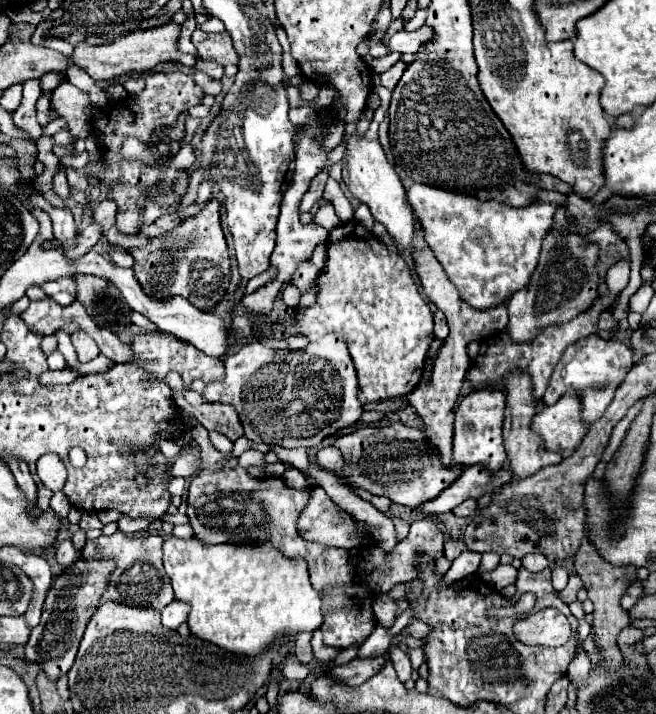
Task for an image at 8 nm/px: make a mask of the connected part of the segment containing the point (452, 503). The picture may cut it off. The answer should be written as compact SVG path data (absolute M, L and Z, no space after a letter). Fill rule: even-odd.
M464 468L462 476L452 486L448 486L438 498L422 504L420 510L426 516L452 512L464 500L468 500L468 498L476 500L486 492L498 490L500 486L508 484L510 480L512 480L512 472L508 472L508 468L500 468L498 474L484 472L484 468Z

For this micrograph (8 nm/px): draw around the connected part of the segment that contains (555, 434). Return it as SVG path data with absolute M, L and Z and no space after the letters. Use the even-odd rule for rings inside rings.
M576 392L564 394L556 404L544 406L532 420L532 430L542 436L548 450L566 456L580 446L586 428L580 416L580 396Z

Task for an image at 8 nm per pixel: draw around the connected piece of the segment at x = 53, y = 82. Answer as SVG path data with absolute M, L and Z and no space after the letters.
M48 72L40 78L40 86L44 88L42 94L52 94L60 84L62 84L62 76L58 72Z

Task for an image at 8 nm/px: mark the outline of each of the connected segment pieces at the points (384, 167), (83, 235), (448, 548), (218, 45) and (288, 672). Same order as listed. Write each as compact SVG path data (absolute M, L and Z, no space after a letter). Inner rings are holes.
M375 85L373 92L376 92L380 96L382 104L380 108L376 110L376 118L374 122L370 124L370 128L366 130L364 136L360 134L352 134L348 140L346 140L346 152L344 152L344 166L342 166L342 182L348 186L348 190L360 200L364 202L374 220L382 222L392 240L398 244L398 248L404 252L404 256L412 254L412 240L414 240L414 218L412 218L412 212L406 204L406 190L396 174L396 168L392 162L388 162L384 150L379 142L378 131L382 121L385 120L385 114L388 111L392 92L384 88L382 85Z
M90 224L86 230L82 230L82 232L78 234L76 248L64 252L64 256L68 256L68 260L76 260L76 256L84 256L84 252L90 252L92 246L100 240L100 236L102 236L100 226L98 226L98 224Z
M450 538L450 540L444 542L444 556L446 556L448 560L458 558L464 550L466 550L466 544L464 544L462 540L458 540L458 538Z
M194 30L192 42L198 48L198 56L202 60L214 60L222 66L238 64L238 54L232 46L232 38L228 32L222 34L206 34L202 30Z
M296 659L289 660L283 668L283 676L290 680L303 680L310 674L308 666L301 664Z

